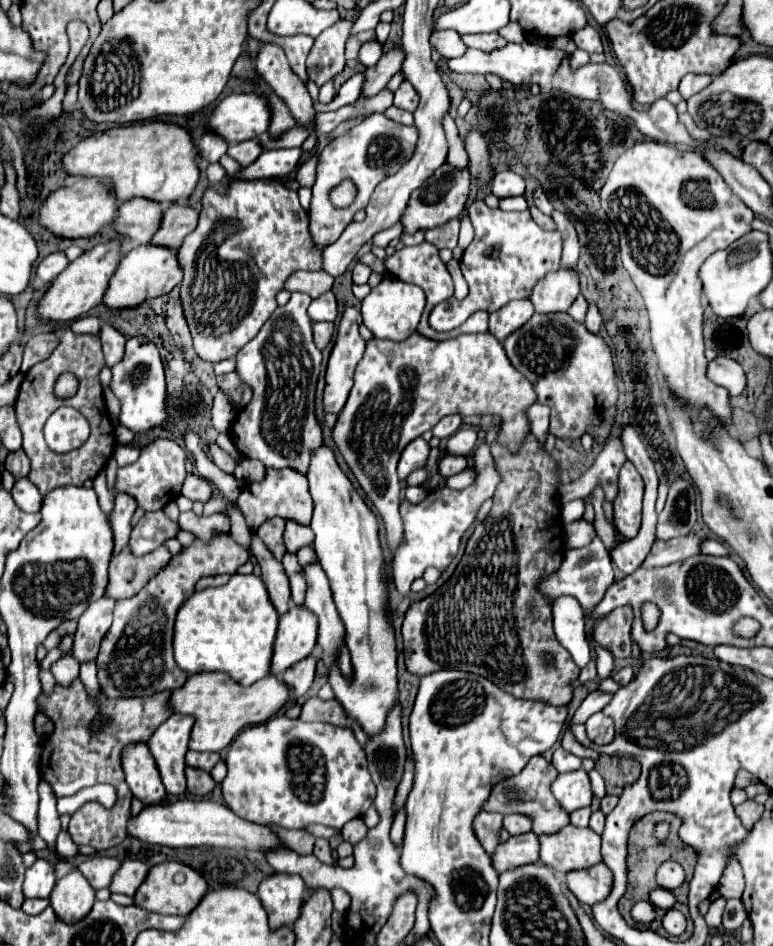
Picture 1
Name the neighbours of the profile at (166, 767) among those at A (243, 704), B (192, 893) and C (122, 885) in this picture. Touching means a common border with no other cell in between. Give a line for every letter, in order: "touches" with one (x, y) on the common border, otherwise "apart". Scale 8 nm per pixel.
A: touches (192, 726)
B: apart
C: apart

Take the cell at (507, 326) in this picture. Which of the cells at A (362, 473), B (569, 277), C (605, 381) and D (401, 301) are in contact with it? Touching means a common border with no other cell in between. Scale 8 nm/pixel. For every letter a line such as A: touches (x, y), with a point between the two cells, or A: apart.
A: touches (494, 336)
B: touches (532, 304)
C: touches (519, 327)
D: apart

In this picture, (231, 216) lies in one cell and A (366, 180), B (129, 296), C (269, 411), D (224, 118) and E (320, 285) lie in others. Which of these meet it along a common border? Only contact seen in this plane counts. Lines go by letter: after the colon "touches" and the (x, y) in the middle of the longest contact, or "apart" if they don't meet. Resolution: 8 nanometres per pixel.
A: touches (309, 224)
B: touches (181, 269)
C: touches (257, 333)
D: apart
E: touches (300, 270)

